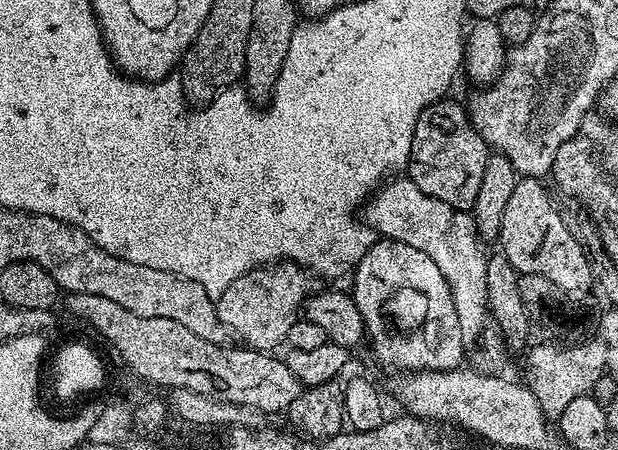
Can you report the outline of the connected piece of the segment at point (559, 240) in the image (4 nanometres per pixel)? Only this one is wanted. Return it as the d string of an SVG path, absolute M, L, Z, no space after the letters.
M520 177L515 183L505 214L501 216L501 228L497 239L498 249L507 257L509 264L520 274L545 276L562 290L583 292L592 285L591 260L578 237L567 227L559 215L553 199L547 195L544 183L537 178Z

